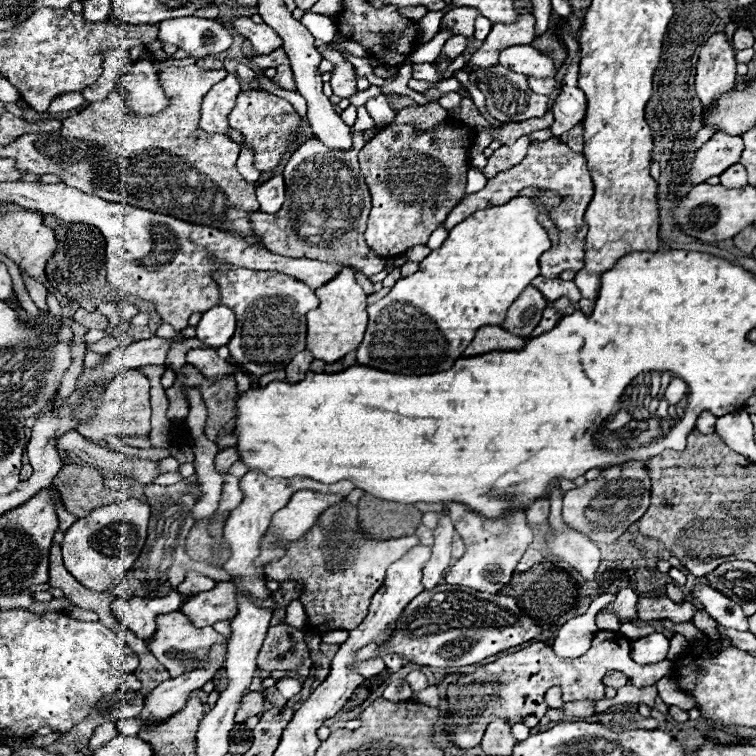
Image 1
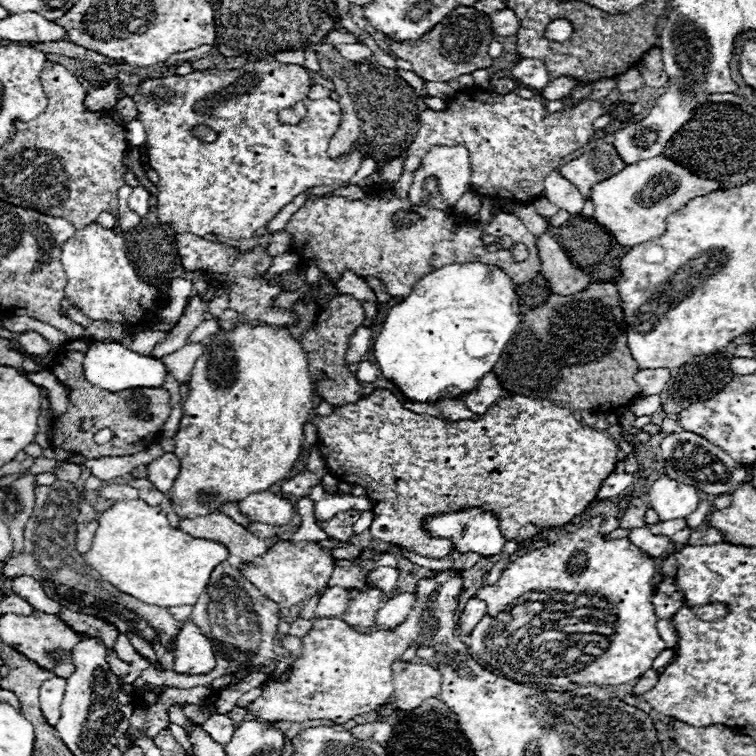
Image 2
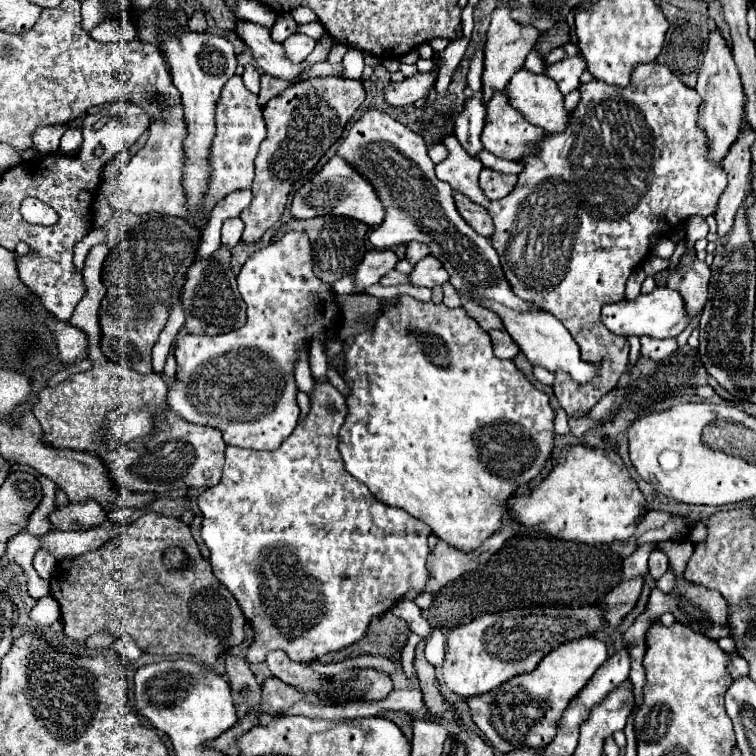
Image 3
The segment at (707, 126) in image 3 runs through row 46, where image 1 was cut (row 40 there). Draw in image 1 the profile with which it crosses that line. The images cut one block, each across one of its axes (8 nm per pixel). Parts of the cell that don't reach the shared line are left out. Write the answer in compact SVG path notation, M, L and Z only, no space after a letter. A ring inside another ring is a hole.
M716 32L702 46L696 62L696 92L704 106L734 88L736 52L724 32Z

